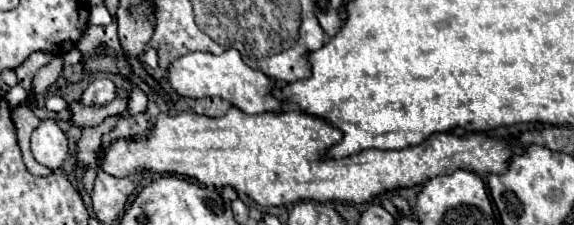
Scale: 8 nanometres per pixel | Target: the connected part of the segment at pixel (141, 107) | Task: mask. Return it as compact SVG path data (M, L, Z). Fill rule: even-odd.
M130 82L130 86L132 86L132 92L130 92L130 108L128 108L126 114L138 114L138 112L144 112L144 110L146 110L146 102L148 102L146 94L144 94L134 82Z

